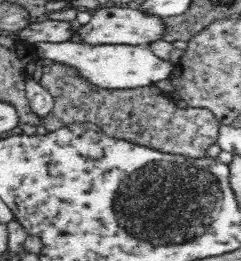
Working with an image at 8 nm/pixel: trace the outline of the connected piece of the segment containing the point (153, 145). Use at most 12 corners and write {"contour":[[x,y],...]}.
{"contour":[[66,63],[39,83],[49,132],[90,122],[110,137],[204,159],[222,126],[155,84],[96,87]]}

